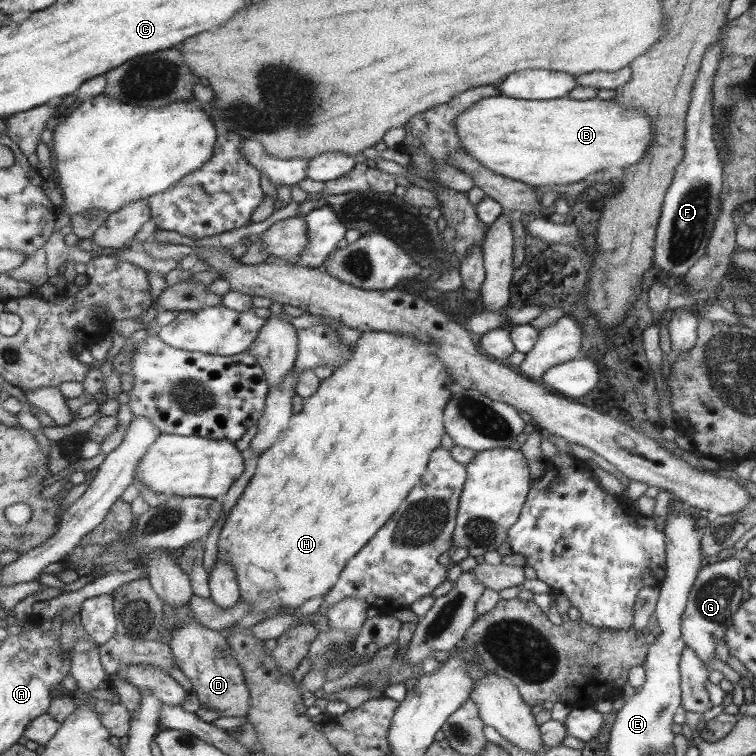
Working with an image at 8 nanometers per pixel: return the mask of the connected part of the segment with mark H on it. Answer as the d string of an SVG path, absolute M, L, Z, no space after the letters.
M363 332L351 347L351 356L335 368L325 379L318 382L313 395L302 400L299 413L292 414L288 426L281 429L277 440L259 455L257 465L252 477L245 485L235 505L229 510L227 518L221 527L217 539L216 560L225 560L225 564L232 566L239 582L240 598L249 604L251 614L261 614L279 608L297 608L305 600L314 598L327 592L335 586L340 572L347 566L349 559L353 558L373 538L373 535L384 526L395 514L397 507L407 498L409 491L419 483L427 470L428 460L433 451L440 446L441 434L444 432L444 408L452 396L452 376L445 368L445 364L433 352L429 340L412 338L411 336L397 336L393 332Z

